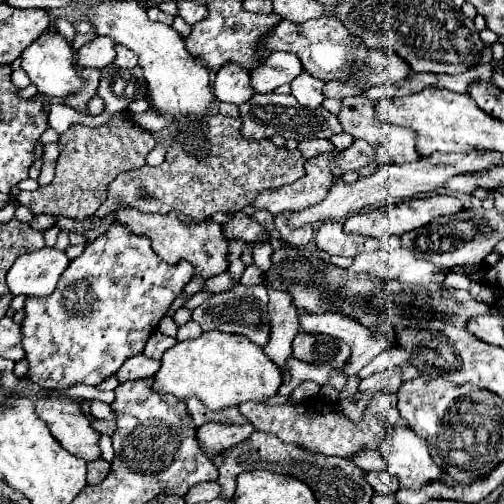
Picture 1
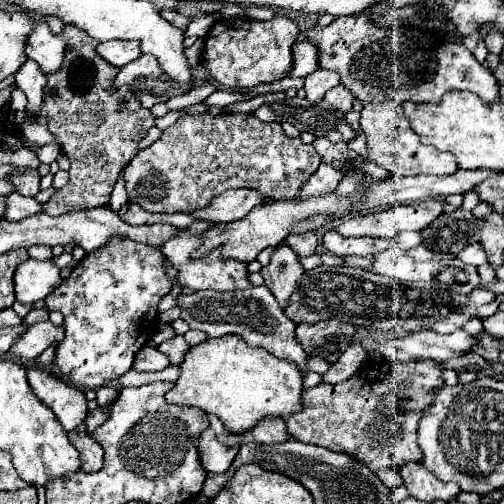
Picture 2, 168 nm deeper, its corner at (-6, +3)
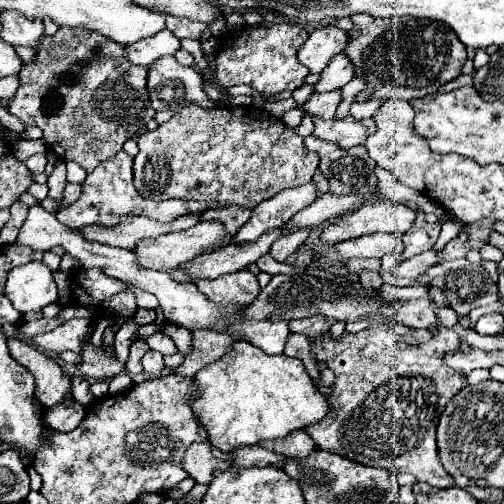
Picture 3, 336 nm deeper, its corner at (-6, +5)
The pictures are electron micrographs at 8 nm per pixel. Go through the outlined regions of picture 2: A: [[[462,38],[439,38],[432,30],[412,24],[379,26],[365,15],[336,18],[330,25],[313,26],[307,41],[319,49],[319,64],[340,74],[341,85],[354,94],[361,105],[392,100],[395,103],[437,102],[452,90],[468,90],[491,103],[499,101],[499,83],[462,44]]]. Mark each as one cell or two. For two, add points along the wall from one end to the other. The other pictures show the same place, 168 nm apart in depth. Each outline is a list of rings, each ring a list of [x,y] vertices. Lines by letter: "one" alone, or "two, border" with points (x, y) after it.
A: one

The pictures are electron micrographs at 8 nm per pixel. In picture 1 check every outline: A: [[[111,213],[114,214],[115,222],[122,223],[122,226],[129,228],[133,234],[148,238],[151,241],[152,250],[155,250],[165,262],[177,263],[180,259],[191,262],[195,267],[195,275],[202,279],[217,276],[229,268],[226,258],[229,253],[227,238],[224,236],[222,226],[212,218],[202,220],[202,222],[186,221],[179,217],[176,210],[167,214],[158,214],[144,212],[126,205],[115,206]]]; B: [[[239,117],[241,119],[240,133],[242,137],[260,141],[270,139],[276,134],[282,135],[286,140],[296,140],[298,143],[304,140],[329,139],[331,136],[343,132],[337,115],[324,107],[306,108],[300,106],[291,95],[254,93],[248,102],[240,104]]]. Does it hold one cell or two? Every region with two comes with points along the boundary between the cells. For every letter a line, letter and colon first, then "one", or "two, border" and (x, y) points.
A: one
B: one

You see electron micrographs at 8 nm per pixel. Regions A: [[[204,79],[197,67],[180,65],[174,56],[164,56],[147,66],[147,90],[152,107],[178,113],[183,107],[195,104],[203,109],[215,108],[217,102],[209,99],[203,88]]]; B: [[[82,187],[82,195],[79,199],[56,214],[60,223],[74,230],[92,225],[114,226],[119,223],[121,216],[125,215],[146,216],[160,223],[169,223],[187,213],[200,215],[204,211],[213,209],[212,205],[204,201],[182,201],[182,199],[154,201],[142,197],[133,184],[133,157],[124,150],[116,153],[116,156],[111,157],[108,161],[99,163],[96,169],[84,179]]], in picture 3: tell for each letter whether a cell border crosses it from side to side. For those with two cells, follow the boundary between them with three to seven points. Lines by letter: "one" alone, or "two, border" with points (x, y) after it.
A: one
B: one

